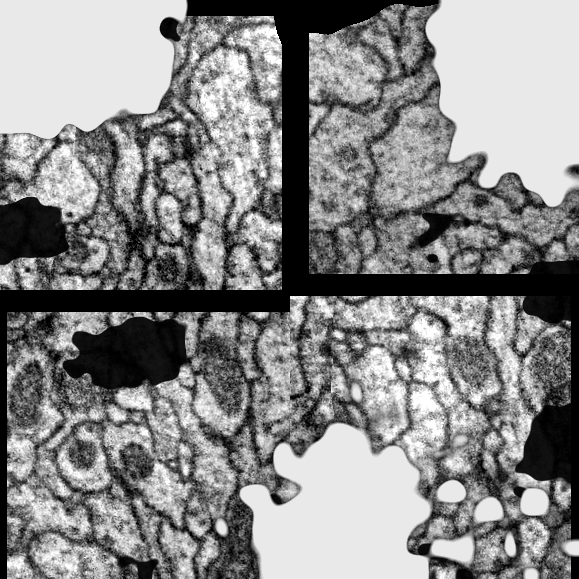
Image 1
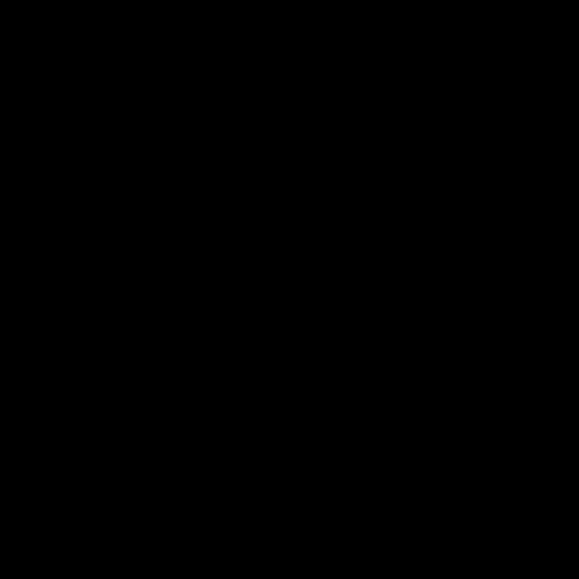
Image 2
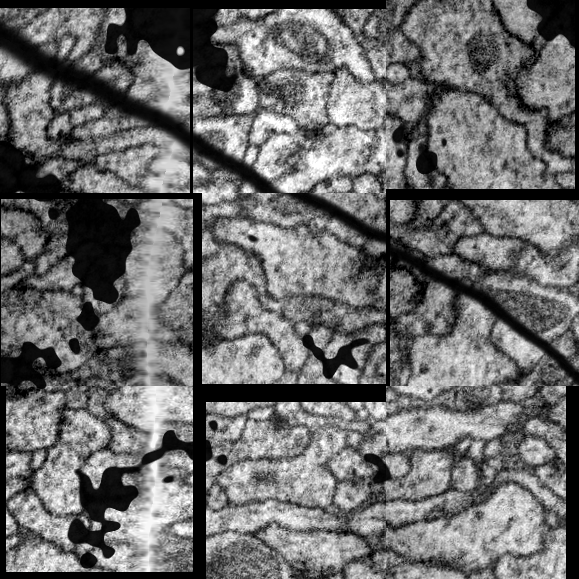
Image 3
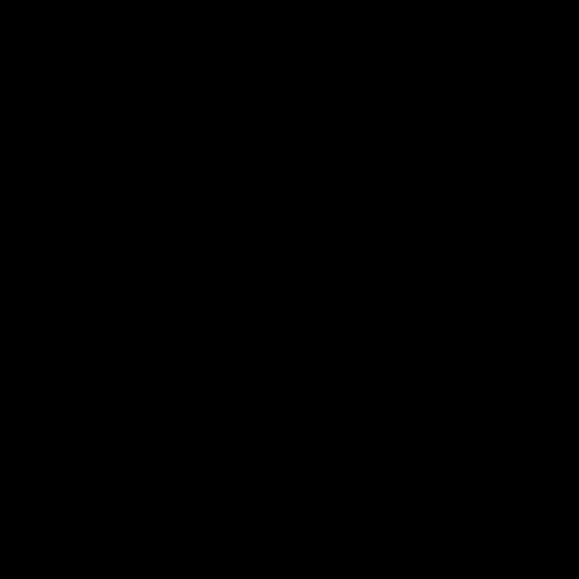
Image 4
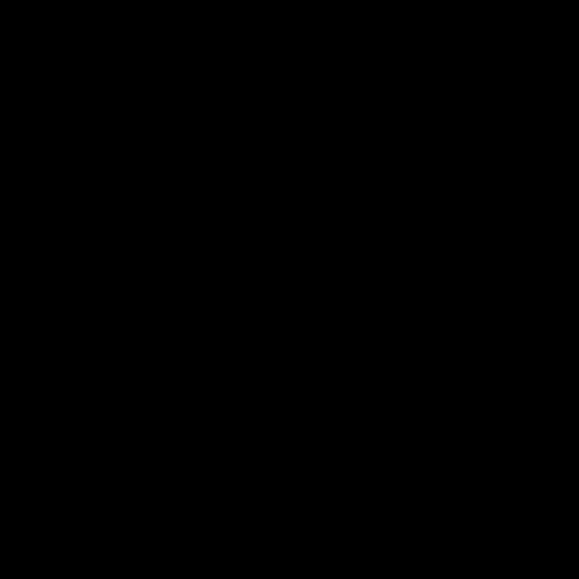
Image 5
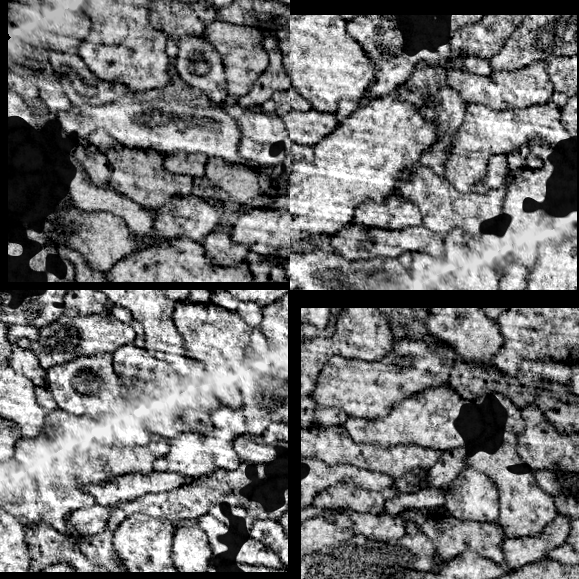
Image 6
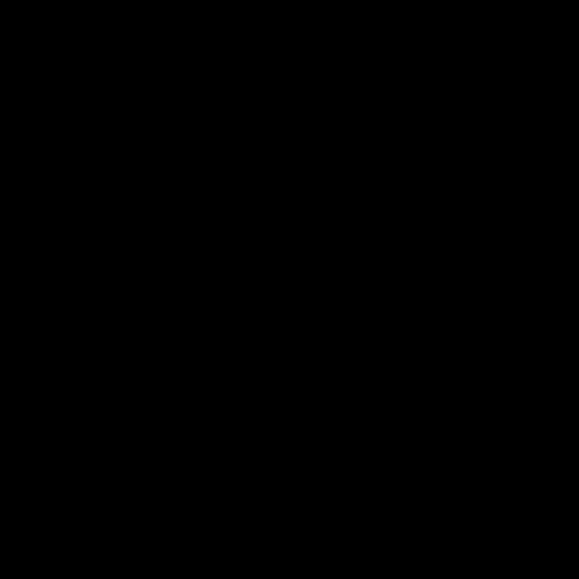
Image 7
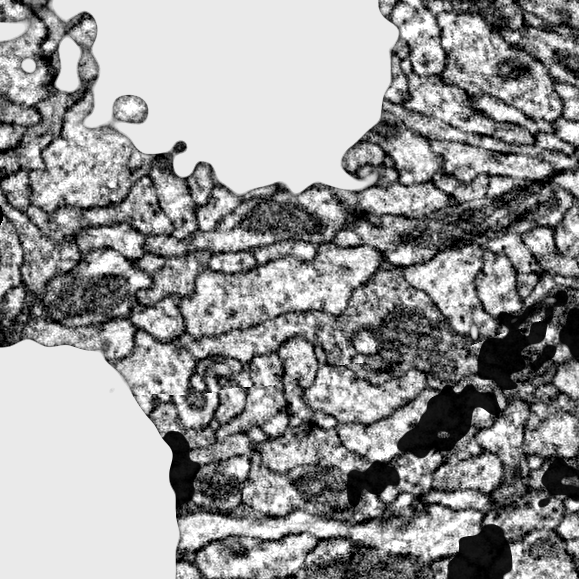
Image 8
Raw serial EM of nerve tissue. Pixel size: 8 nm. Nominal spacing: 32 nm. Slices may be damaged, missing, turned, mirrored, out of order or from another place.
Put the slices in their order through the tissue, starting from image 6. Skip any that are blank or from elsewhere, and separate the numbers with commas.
6, 3, 1, 8

